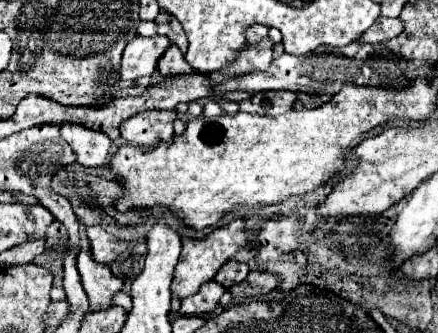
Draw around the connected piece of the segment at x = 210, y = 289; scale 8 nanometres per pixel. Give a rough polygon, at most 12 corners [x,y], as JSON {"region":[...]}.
{"region":[[214,280],[182,300],[180,316],[206,316],[224,288]]}

